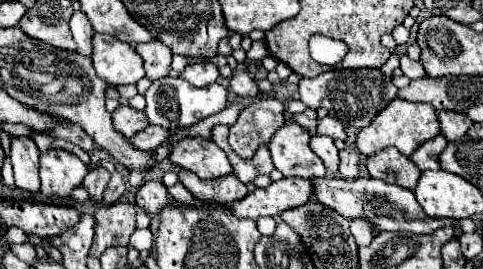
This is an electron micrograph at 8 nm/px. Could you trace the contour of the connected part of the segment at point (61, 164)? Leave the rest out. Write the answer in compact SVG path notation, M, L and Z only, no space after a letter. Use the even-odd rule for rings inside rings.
M50 149L40 155L40 179L44 197L68 197L88 173L86 165L68 151Z

